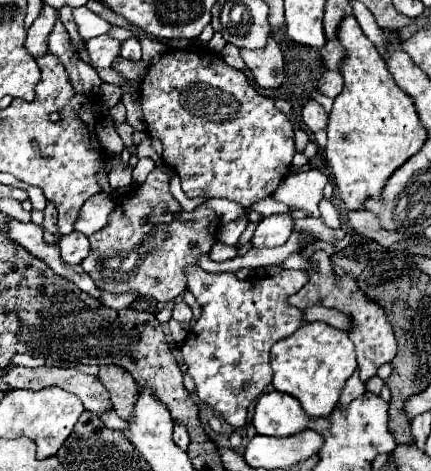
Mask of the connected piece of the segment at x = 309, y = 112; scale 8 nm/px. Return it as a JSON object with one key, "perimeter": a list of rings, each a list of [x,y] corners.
{"perimeter":[[[310,99],[310,101],[302,107],[302,121],[304,121],[304,125],[306,125],[312,133],[316,133],[318,129],[324,129],[324,127],[326,127],[328,115],[326,115],[326,111],[322,109],[322,105],[320,105],[318,101]]]}

